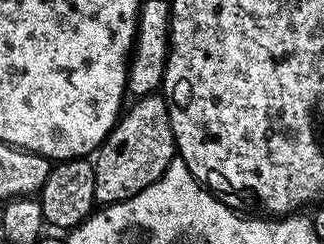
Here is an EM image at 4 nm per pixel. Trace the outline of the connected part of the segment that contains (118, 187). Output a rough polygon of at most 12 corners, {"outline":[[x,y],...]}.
{"outline":[[166,99],[133,103],[96,151],[96,205],[132,198],[176,159]]}

